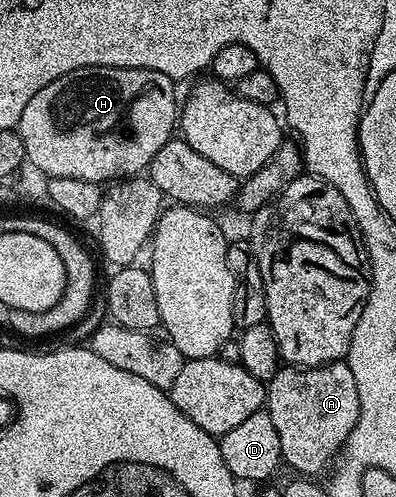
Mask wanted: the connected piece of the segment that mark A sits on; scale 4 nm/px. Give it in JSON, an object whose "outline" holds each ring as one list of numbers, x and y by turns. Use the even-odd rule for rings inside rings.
{"outline":[[344,360,307,368,285,365,266,384,266,409,278,432,281,459,287,465,289,462,301,475,320,476,316,474,322,473,324,469,327,471,333,465,334,459,343,451,344,441,358,424,360,401,358,384,354,384,354,372,350,372]]}

